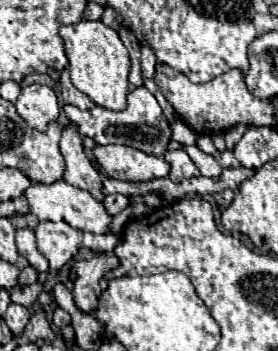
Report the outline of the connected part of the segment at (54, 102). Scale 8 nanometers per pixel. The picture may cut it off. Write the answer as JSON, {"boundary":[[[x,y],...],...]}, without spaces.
{"boundary":[[[28,85],[22,89],[16,101],[16,111],[30,127],[46,131],[48,123],[58,119],[58,97],[48,85]]]}

